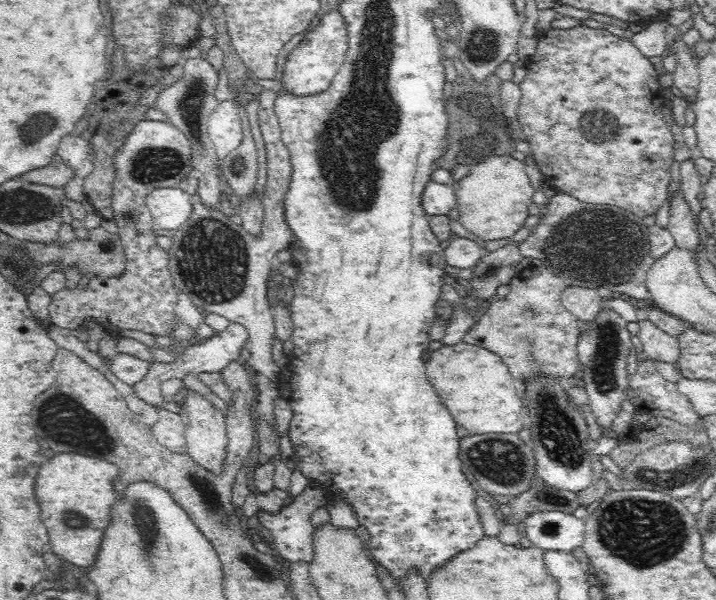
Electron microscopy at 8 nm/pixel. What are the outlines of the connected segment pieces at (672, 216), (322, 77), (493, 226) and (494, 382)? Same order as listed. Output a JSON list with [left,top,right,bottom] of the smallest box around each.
[[667,190,700,257],[279,11,346,98],[452,156,534,243],[423,341,524,434]]

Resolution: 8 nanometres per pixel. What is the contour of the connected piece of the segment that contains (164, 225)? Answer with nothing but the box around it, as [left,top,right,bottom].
[145,186,193,230]

